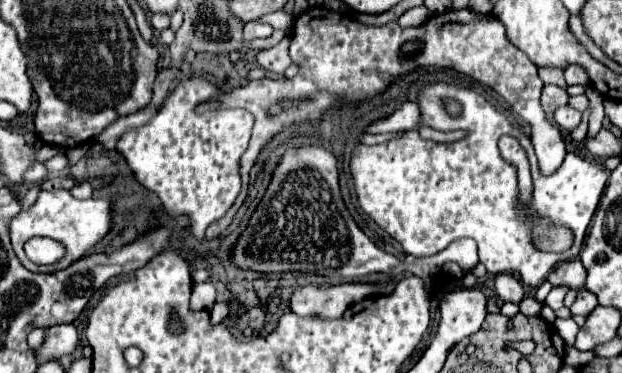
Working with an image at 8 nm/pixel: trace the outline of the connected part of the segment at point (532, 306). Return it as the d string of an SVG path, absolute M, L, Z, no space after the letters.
M524 298L524 304L520 304L520 312L526 316L540 316L542 304L536 302L534 298Z

